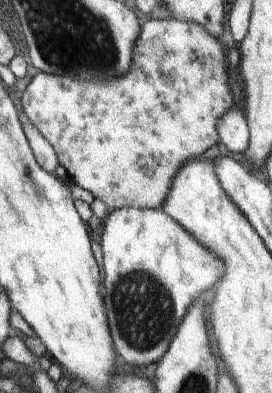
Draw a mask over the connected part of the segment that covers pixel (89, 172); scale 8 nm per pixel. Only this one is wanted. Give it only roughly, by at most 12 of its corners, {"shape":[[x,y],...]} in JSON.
{"shape":[[146,21],[112,81],[36,73],[28,121],[108,209],[218,145],[228,61]]}

